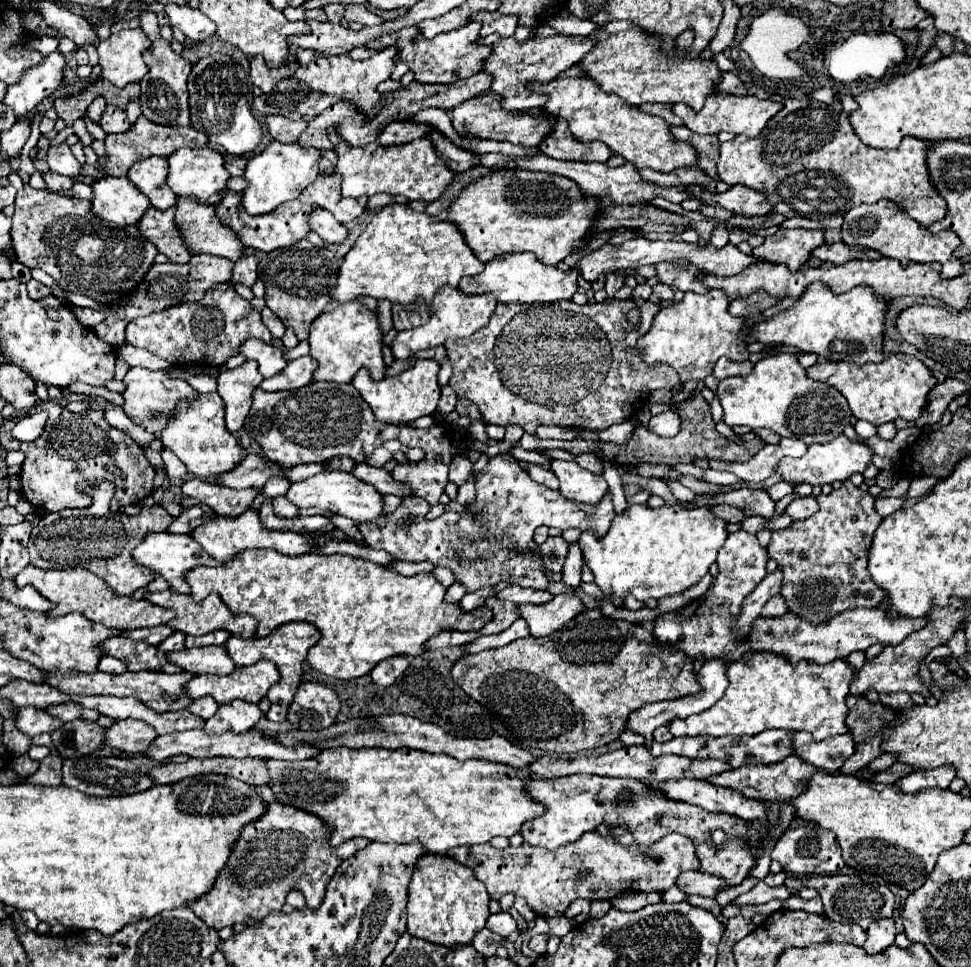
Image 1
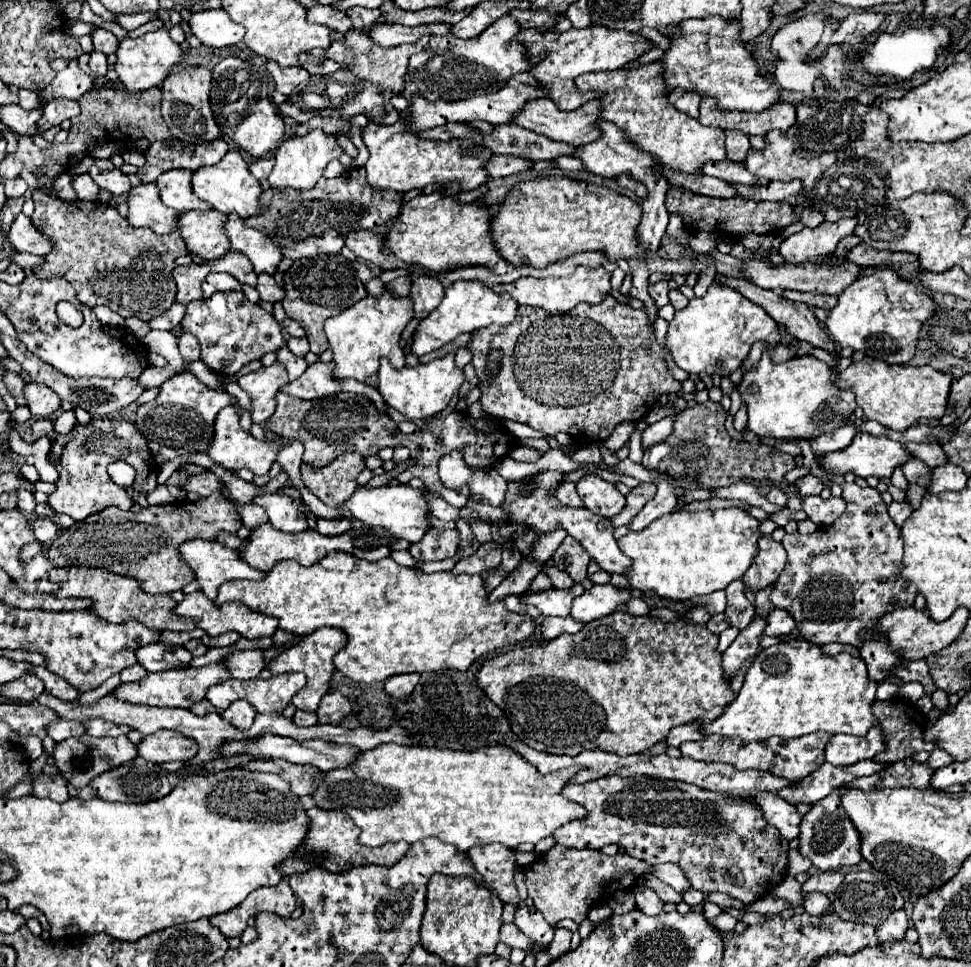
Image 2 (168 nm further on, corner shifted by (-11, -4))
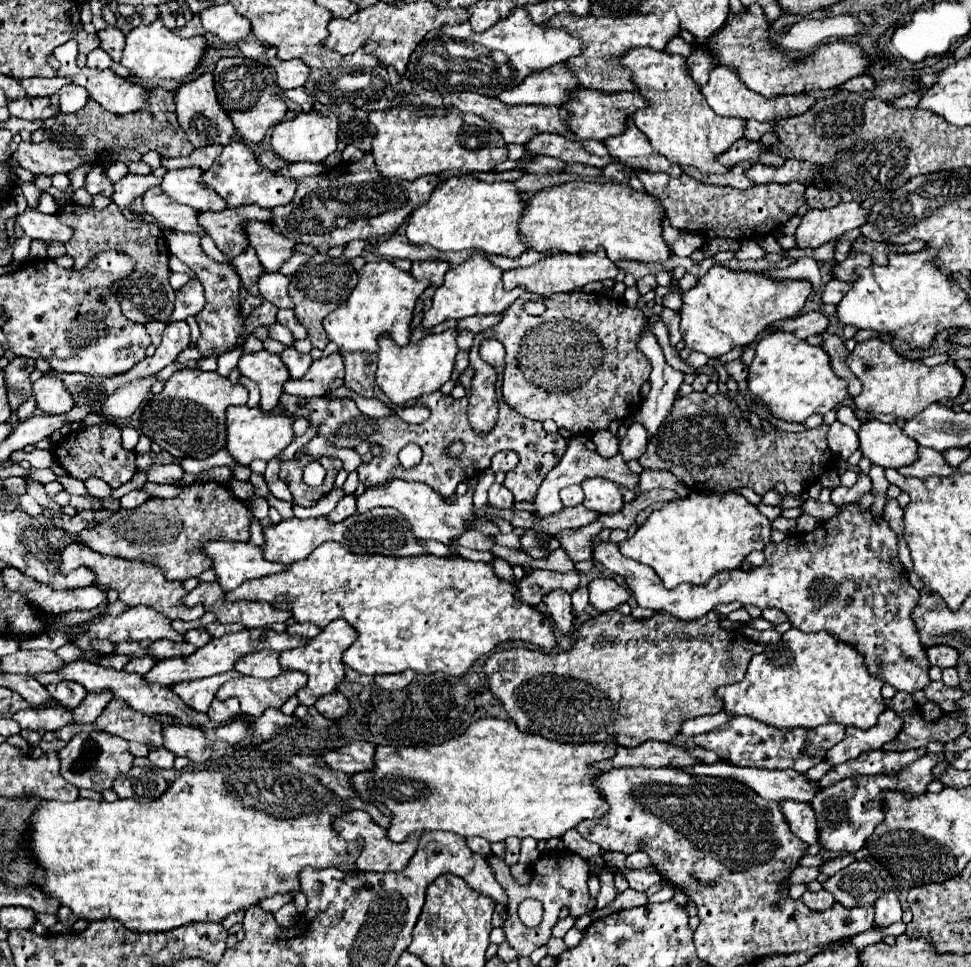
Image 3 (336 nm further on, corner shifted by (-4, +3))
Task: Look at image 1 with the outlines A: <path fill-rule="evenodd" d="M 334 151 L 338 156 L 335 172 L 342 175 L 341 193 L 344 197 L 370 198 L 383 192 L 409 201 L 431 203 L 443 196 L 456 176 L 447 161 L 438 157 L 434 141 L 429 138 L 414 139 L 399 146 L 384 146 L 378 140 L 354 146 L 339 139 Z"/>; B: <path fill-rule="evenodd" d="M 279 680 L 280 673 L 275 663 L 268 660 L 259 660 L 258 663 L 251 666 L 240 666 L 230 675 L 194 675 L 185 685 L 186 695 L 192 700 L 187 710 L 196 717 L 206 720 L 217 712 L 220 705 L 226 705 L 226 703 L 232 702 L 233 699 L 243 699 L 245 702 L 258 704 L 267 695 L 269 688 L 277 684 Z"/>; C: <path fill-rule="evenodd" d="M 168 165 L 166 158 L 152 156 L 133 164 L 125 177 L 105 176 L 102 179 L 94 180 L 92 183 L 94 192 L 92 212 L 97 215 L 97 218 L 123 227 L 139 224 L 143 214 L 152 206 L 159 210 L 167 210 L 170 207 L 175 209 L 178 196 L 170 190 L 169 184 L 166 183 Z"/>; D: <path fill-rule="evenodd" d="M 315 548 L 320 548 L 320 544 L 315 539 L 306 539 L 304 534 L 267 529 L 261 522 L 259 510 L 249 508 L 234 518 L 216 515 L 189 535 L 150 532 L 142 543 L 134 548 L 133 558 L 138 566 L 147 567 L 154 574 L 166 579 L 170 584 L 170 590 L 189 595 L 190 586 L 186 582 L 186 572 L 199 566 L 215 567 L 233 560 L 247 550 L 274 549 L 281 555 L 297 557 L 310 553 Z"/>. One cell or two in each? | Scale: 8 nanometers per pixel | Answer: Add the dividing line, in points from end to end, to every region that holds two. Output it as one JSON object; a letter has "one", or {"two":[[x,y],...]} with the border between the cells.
{"A":"one","B":{"two":[[192,700],[200,696],[209,695],[219,705]]},"C":{"two":[[126,176],[149,199],[152,205]]},"D":{"two":[[189,534],[204,548],[219,563]]}}

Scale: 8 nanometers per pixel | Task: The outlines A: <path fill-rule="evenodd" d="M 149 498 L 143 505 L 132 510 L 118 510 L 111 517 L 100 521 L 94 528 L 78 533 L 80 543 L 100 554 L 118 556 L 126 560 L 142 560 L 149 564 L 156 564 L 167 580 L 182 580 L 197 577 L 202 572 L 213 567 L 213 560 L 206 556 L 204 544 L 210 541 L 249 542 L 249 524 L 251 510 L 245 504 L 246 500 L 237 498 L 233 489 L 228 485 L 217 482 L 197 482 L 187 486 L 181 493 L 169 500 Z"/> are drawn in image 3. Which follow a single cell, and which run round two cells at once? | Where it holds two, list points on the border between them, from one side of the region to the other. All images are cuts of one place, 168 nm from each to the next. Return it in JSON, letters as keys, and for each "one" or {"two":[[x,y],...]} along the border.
{"A":"one"}

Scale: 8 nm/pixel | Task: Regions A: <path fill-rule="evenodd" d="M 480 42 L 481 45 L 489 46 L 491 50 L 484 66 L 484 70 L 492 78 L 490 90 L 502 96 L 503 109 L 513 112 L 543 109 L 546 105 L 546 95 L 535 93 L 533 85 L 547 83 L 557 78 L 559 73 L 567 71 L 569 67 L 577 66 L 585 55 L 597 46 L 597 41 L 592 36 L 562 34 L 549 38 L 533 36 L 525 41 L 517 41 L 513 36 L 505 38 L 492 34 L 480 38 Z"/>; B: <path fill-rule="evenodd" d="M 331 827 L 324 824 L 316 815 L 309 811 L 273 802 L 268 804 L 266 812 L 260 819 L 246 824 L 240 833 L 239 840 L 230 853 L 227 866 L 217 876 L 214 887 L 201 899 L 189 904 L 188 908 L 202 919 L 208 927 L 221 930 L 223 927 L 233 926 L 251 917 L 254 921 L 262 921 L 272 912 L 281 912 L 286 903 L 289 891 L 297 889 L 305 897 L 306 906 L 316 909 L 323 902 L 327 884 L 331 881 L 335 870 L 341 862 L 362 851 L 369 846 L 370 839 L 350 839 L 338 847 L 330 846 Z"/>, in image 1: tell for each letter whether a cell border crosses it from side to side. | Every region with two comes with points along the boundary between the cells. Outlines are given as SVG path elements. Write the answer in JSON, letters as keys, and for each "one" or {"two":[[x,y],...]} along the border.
{"A":"one","B":"one"}

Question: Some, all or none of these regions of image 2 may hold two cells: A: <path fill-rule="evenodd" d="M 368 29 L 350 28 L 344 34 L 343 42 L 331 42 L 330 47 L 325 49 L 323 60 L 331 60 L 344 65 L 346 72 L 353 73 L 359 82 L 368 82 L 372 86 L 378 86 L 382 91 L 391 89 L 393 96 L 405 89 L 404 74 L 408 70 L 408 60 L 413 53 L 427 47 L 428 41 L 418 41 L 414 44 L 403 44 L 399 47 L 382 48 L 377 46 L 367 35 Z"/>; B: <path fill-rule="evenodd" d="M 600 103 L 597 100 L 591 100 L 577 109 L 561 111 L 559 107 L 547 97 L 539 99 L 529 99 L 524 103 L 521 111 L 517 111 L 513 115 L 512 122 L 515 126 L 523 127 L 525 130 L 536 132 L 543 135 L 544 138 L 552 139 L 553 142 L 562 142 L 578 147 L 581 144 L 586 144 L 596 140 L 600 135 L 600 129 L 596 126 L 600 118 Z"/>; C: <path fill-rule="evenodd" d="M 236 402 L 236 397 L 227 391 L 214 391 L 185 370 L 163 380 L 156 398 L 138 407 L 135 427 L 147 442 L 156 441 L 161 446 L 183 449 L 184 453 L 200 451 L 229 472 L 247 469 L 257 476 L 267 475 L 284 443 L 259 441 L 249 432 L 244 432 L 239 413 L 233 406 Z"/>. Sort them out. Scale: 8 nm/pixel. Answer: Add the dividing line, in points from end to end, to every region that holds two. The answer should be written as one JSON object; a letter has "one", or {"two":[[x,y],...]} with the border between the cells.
{"A":"one","B":"one","C":{"two":[[232,406],[224,406],[212,420],[212,434],[204,449],[205,452]]}}

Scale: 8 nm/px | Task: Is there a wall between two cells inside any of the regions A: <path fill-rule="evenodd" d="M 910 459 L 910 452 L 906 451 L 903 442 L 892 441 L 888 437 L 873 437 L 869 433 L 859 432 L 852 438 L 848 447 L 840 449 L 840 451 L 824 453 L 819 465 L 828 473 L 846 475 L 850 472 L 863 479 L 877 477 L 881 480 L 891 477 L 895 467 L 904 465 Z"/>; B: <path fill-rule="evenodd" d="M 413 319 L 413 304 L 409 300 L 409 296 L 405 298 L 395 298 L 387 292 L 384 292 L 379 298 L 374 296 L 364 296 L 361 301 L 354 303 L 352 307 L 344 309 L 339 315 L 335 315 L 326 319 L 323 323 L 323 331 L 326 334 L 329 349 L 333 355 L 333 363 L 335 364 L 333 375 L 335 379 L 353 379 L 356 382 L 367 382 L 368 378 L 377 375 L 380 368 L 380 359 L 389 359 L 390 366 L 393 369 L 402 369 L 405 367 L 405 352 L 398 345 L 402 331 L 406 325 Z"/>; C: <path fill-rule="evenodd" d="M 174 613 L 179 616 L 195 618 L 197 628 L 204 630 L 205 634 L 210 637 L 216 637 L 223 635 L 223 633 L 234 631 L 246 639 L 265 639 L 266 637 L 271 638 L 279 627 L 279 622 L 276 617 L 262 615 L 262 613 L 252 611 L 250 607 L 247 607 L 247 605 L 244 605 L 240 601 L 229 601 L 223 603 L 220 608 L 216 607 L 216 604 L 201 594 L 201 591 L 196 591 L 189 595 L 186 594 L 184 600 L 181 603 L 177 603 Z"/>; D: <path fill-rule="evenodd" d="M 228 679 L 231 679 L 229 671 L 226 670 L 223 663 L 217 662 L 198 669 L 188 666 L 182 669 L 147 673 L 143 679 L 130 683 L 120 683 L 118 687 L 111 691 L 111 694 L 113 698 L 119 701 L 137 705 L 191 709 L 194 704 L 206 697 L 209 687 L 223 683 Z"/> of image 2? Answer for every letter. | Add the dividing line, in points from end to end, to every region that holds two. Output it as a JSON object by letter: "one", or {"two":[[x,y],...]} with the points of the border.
{"A":"one","B":"one","C":"one","D":"one"}

